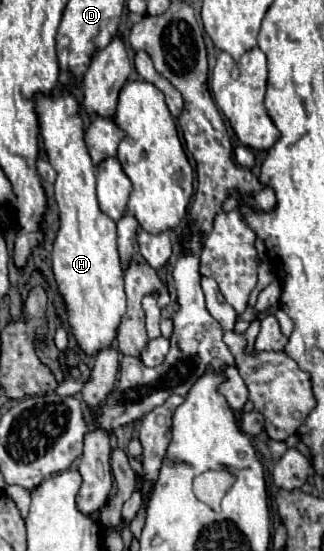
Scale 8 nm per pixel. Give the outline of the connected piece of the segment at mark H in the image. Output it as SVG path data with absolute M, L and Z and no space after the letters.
M63 92L61 96L37 96L35 98L35 110L41 124L41 136L43 144L49 156L49 164L57 170L55 180L55 200L59 206L59 232L53 242L53 276L57 282L57 288L61 292L61 298L67 308L67 324L71 328L73 338L79 344L79 350L87 356L95 356L105 348L113 346L113 340L117 338L119 322L125 314L125 292L123 292L123 270L119 262L117 252L117 230L115 222L107 218L97 204L95 196L95 166L91 162L91 156L83 142L83 122L79 116L79 104L73 94Z

